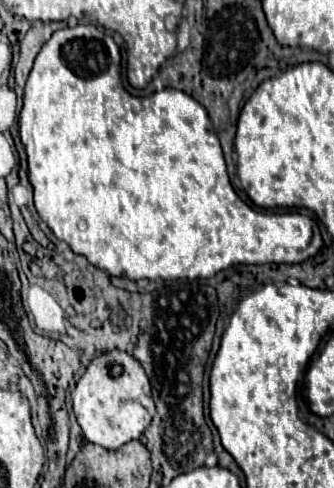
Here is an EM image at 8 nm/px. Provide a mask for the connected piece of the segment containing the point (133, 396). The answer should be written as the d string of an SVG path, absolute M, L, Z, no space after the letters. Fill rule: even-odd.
M111 350L95 358L71 392L75 418L83 430L83 438L107 450L117 450L131 440L139 440L156 413L152 388L143 366L127 352ZM121 366L119 376L111 376L111 368Z

